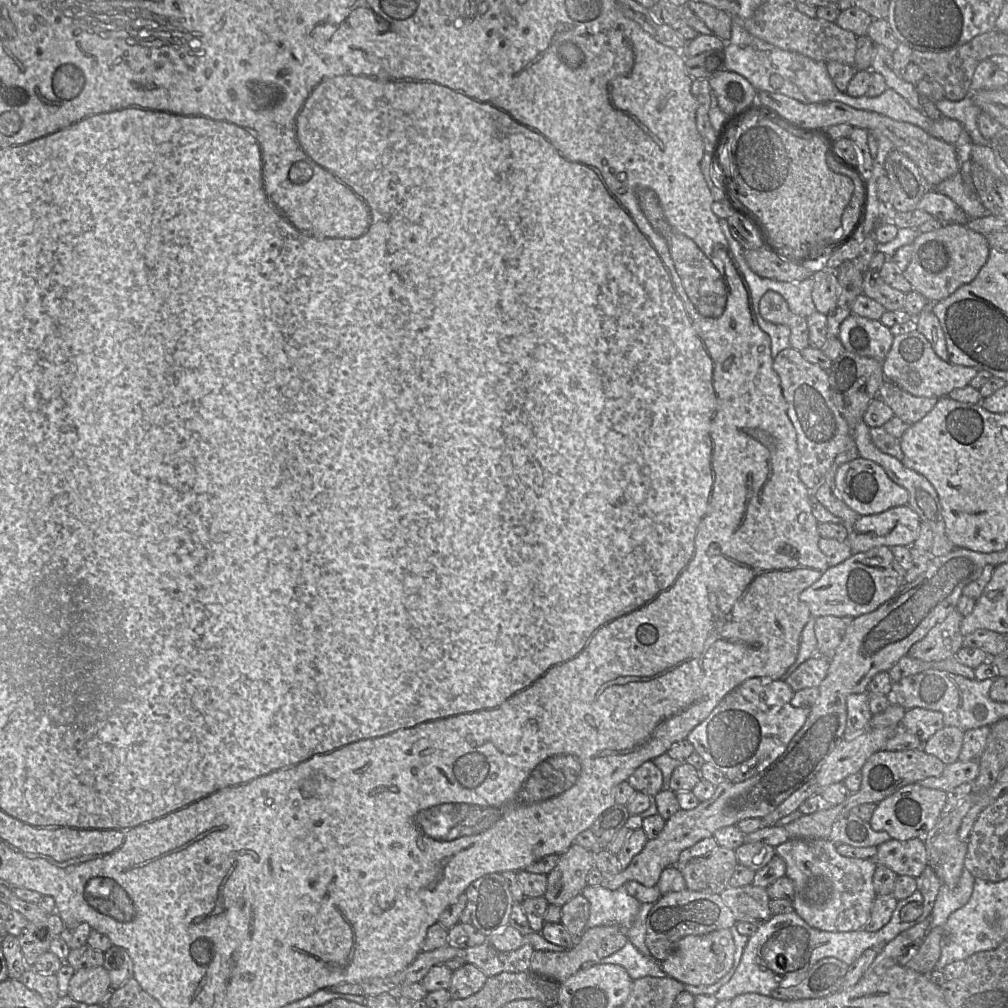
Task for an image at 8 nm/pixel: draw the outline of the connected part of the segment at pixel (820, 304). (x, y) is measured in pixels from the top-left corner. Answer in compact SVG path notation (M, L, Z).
M823 270L814 273L812 278L814 280L812 299L816 311L827 315L838 306L840 284L836 273L832 270Z

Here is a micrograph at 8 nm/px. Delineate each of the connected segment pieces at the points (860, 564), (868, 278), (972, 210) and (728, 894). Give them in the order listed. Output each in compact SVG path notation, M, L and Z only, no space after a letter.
M887 546L853 553L844 562L829 566L823 575L800 594L813 617L837 616L856 618L876 610L889 600L905 582L906 571L896 561Z
M876 252L863 276L863 294L880 303L888 311L904 309L905 294L889 286L880 276L886 254Z
M960 171L930 189L951 198L969 219L991 214L982 204L975 189L965 185Z
M752 885L727 887L719 896L736 921L759 926L773 917L766 888Z

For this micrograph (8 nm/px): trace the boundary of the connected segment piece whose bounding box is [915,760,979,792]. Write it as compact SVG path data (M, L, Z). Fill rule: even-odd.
M957 760L955 763L945 765L943 772L939 776L928 777L915 784L949 792L963 783L972 783L978 774L979 764L977 760Z

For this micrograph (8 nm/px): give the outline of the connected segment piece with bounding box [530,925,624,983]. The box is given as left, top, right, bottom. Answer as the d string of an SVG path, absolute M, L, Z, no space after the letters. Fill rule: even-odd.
M614 925L587 928L570 949L561 952L535 950L530 961L530 970L562 983L583 967L599 962L596 952L601 942L611 935L623 932L619 926Z

